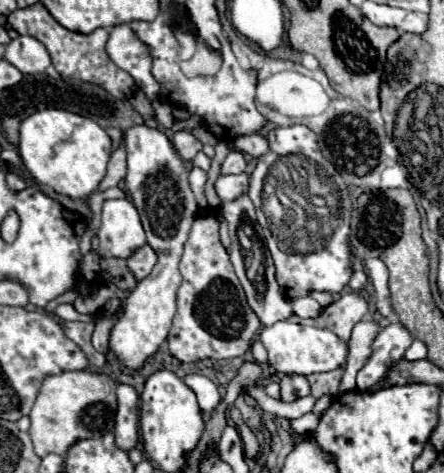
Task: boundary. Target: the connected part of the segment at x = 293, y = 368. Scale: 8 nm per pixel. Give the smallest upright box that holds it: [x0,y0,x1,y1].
[257,321,347,375]

